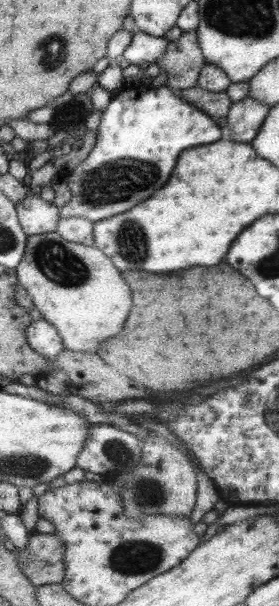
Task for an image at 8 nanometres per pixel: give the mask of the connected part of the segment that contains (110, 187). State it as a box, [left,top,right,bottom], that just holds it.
[61,84,221,223]

